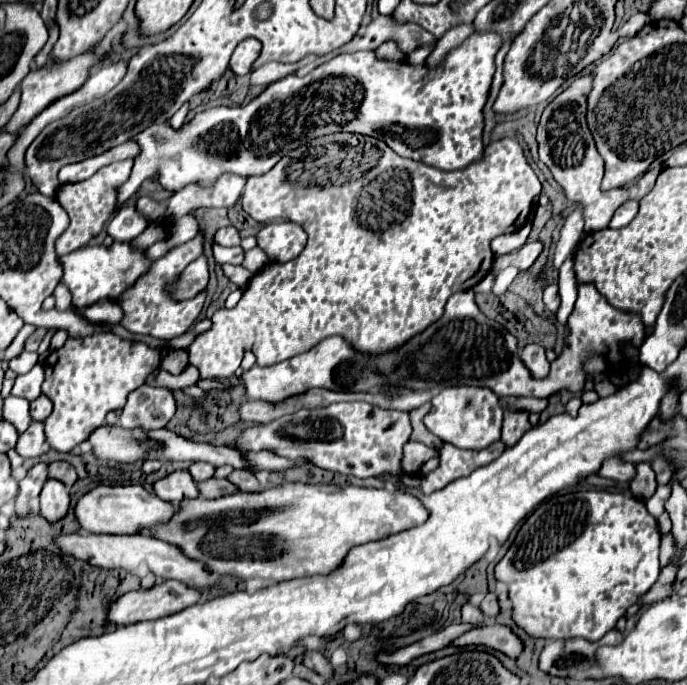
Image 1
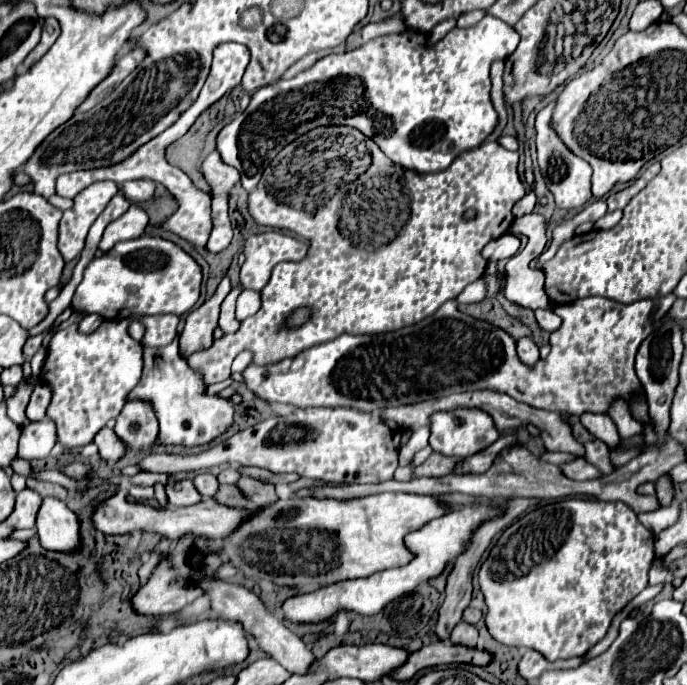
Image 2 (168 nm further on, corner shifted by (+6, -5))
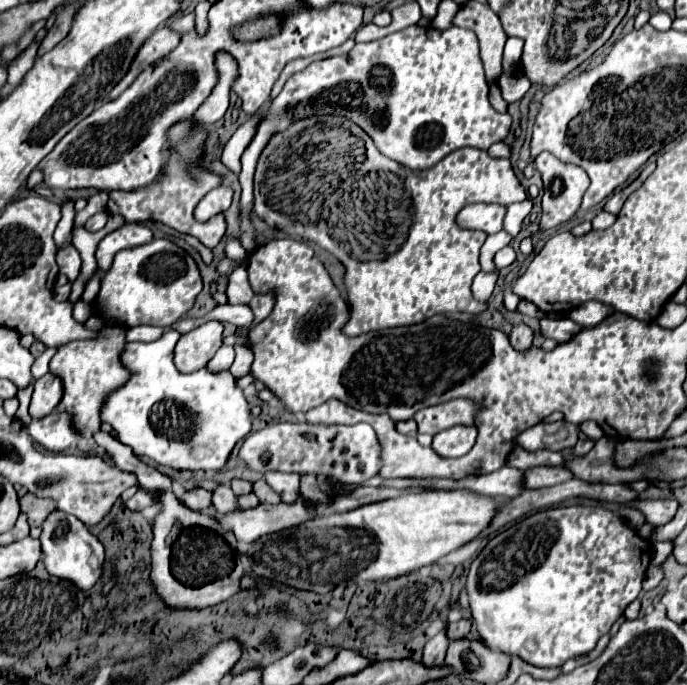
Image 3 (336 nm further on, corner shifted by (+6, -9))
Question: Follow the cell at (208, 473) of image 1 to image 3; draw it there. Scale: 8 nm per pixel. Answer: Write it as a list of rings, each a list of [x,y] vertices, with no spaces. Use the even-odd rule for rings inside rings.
[[[219,484],[215,490],[213,490],[213,508],[217,512],[231,512],[231,510],[237,510],[237,502],[235,502],[235,494],[233,490],[227,486],[227,484]]]

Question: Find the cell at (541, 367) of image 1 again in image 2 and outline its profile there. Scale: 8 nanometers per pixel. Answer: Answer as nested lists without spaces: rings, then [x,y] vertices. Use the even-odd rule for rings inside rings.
[[[529,336],[517,340],[517,354],[519,354],[521,362],[525,362],[529,366],[533,366],[539,360],[539,348]]]

